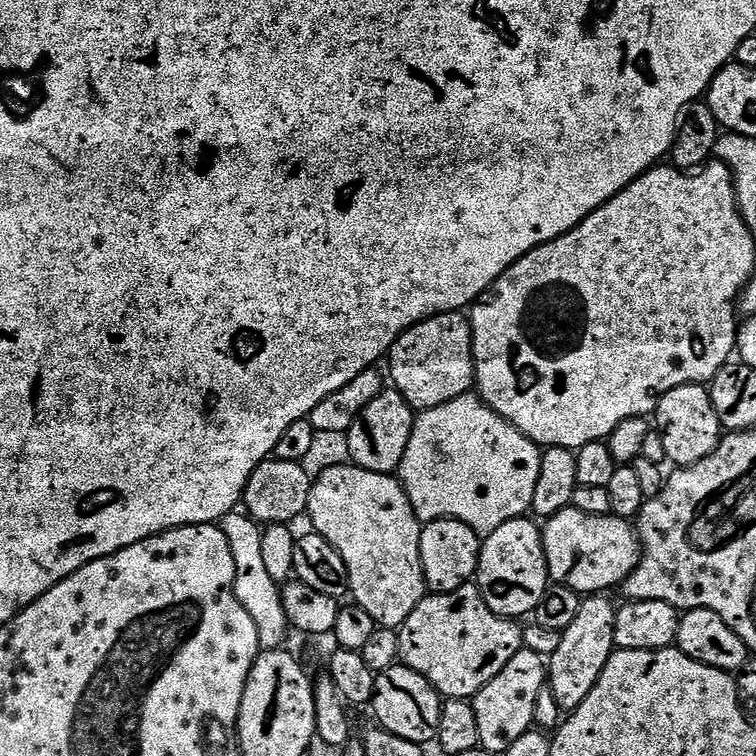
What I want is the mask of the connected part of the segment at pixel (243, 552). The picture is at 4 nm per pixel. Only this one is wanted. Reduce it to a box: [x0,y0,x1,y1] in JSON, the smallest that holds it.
[218,510,290,652]

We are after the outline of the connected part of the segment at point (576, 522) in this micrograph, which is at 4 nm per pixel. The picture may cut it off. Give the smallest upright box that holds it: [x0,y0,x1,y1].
[542,506,640,594]

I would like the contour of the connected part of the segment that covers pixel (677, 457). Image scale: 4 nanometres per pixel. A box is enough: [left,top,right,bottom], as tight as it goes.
[654,384,722,468]

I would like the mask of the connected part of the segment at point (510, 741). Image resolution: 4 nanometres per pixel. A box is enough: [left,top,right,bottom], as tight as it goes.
[471,647,545,754]

